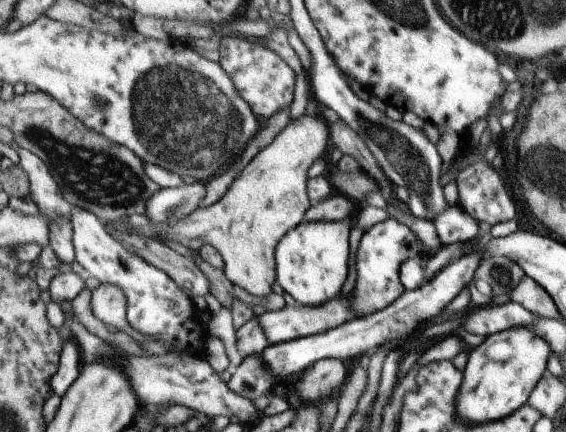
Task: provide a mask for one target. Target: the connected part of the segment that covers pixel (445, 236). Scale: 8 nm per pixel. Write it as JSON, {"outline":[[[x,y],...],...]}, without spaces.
{"outline":[[[448,208],[441,212],[441,216],[434,222],[439,240],[444,244],[453,242],[467,242],[472,238],[479,238],[479,220],[469,216],[461,208]]]}

